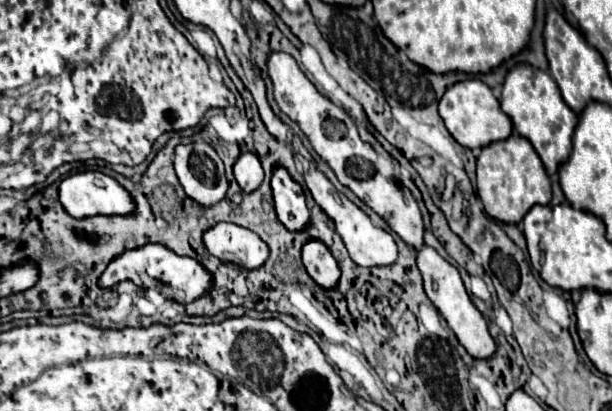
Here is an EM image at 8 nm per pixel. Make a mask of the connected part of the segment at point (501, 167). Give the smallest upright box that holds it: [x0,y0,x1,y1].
[477,133,551,223]

